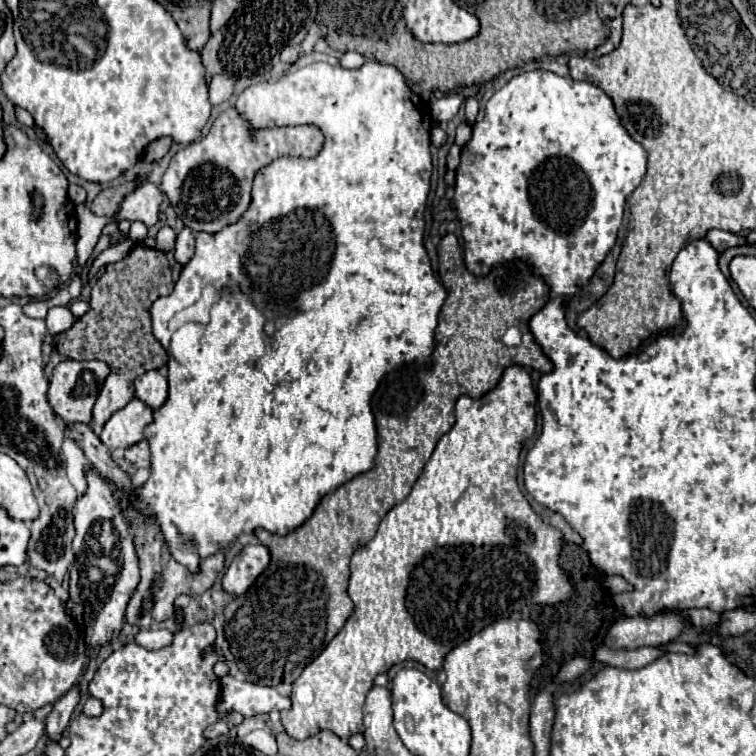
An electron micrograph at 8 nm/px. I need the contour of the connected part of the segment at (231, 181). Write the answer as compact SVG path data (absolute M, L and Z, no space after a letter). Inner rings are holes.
M234 108L222 112L206 138L194 140L172 158L160 188L170 198L176 214L192 232L218 232L236 222L250 204L254 172L278 156L316 156L324 136L316 126L294 126L250 132Z

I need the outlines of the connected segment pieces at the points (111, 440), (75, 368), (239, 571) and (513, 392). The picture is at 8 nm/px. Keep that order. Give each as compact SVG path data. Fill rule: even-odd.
M130 400L122 410L118 410L100 432L100 440L108 450L130 448L144 438L144 426L152 422L152 408L142 400Z
M64 360L54 368L52 376L52 386L48 388L48 402L56 416L64 420L64 424L74 424L82 422L92 426L92 406L98 398L98 392L108 376L110 368L100 362L100 360L90 360L90 362L76 362L76 360Z
M262 544L244 546L242 552L232 560L222 578L222 588L232 596L242 596L252 582L260 576L260 572L268 566L270 554Z
M508 366L504 370L502 380L498 382L498 386L490 392L486 392L480 398L470 398L470 396L460 396L456 402L456 422L452 426L450 432L446 432L436 448L432 458L426 462L424 472L418 476L418 480L414 482L410 494L406 496L406 500L402 500L400 504L396 504L380 522L376 536L364 544L362 548L358 548L352 556L350 562L350 584L348 584L348 596L354 602L354 612L352 616L346 620L346 624L342 626L342 630L332 638L332 642L324 648L324 652L312 660L304 672L300 674L300 678L292 684L292 708L290 710L282 710L282 724L284 730L290 738L294 740L304 740L308 736L314 736L318 730L332 730L338 738L348 740L352 734L362 732L362 708L364 708L364 700L366 694L372 688L372 682L378 674L388 672L394 664L404 662L404 660L416 660L420 664L424 664L430 670L440 670L444 656L458 644L462 644L464 640L468 640L470 636L474 636L476 632L480 632L484 626L492 624L498 618L518 618L520 610L532 604L556 604L562 602L566 598L572 596L572 584L568 582L568 576L564 570L560 570L558 566L558 554L562 550L562 532L544 524L542 518L532 510L532 506L528 504L528 500L522 496L518 484L516 484L516 472L518 472L518 456L522 450L522 442L526 438L530 438L534 434L536 428L536 392L532 386L532 378L528 376L528 372L522 366Z

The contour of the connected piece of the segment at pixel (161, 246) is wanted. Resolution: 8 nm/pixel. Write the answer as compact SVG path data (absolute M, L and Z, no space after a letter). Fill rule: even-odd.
M170 226L160 228L160 232L156 236L156 248L162 252L170 252L174 248L174 242L176 242L176 232Z

